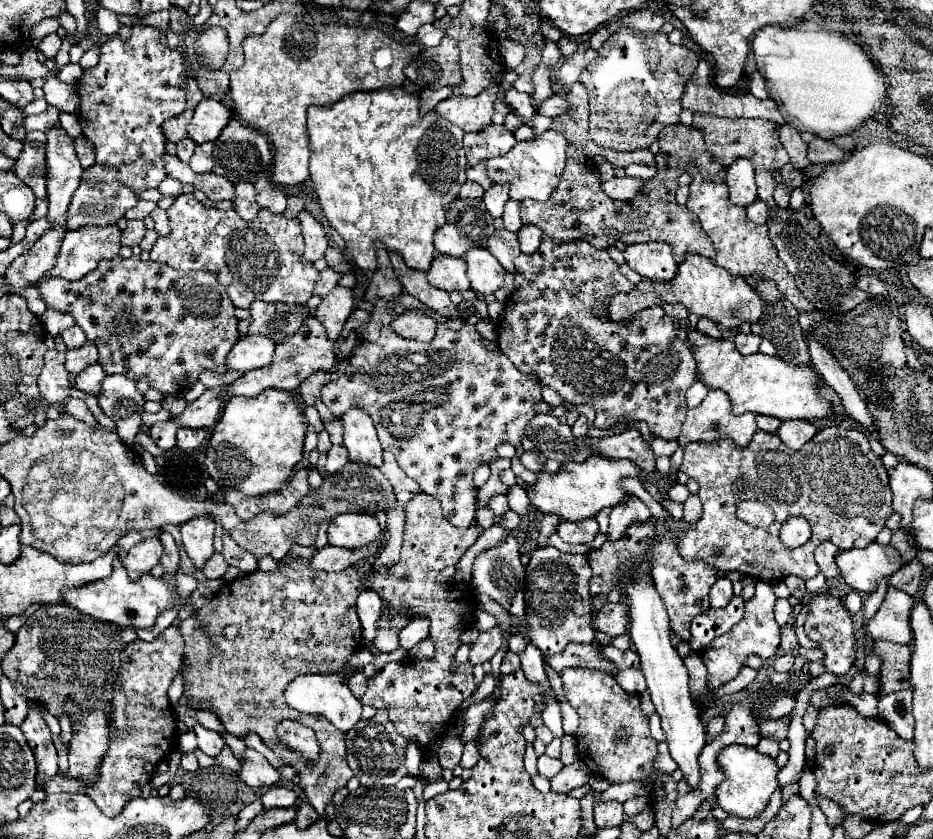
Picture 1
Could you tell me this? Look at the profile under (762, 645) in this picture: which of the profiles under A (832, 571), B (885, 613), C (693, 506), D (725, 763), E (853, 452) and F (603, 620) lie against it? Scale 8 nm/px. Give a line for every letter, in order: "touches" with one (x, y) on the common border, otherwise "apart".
A: apart
B: apart
C: apart
D: apart
E: touches (765, 581)
F: apart

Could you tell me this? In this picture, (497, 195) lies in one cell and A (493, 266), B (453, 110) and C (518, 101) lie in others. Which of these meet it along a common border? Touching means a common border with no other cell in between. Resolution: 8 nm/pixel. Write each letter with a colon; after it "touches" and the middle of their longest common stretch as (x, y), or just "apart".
A: apart
B: apart
C: apart

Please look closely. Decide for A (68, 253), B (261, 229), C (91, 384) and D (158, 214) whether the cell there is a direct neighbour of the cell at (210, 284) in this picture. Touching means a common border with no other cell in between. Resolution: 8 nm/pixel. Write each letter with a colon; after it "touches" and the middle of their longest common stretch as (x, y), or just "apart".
A: touches (85, 274)
B: touches (202, 270)
C: touches (102, 367)
D: apart

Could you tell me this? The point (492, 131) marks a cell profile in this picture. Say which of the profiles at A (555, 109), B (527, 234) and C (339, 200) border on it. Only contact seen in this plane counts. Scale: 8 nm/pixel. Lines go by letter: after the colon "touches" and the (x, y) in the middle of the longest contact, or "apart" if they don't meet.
A: apart
B: apart
C: touches (465, 155)

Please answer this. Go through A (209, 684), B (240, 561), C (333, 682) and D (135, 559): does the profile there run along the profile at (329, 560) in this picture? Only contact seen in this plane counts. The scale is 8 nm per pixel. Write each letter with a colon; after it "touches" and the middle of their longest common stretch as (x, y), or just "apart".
A: touches (327, 570)
B: apart
C: apart
D: apart

